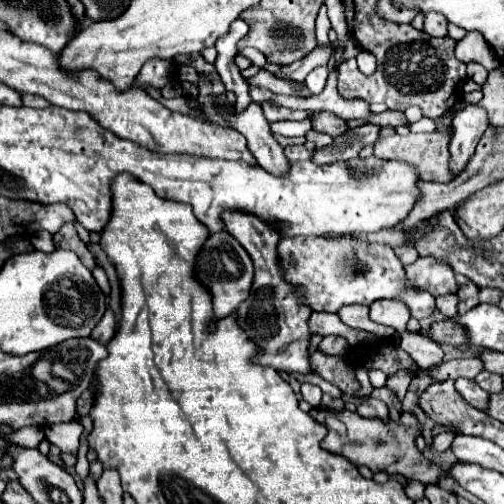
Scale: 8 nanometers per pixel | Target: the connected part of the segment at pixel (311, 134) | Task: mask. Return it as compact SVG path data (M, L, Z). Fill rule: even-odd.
M311 130L307 133L306 139L313 141L316 145L316 148L326 147L327 145L331 145L333 142L333 138L328 134L320 133L314 130Z

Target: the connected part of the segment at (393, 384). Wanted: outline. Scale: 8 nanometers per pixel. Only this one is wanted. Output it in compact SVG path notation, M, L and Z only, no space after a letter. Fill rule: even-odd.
M391 375L391 379L387 379L385 387L391 389L391 391L395 391L399 395L399 399L403 399L403 395L405 395L411 379L413 379L411 375Z

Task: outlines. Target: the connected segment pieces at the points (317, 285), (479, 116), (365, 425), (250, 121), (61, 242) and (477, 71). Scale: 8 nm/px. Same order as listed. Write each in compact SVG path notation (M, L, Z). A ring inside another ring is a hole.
M291 237L281 239L279 257L285 267L285 279L301 287L313 311L337 313L341 305L369 305L375 299L399 299L417 319L429 317L435 309L433 295L407 287L403 263L387 245L369 245L355 239L329 241L325 237Z
M467 105L455 113L451 129L451 171L459 175L475 153L475 147L487 129L487 115L479 111L479 105Z
M341 411L341 413L333 413L335 417L339 417L345 425L347 425L347 433L349 433L349 443L341 443L341 439L337 437L337 433L333 429L329 429L327 437L323 439L321 447L347 457L353 465L367 465L371 471L385 471L385 473L401 473L407 479L417 479L421 483L435 483L439 479L439 475L443 473L435 463L431 463L429 459L425 459L419 449L415 447L415 435L421 433L421 427L417 423L417 419L409 413L401 413L401 423L381 423L377 419L365 419L359 413L349 413L349 411Z
M251 103L241 115L227 115L227 121L233 129L243 133L259 167L271 171L271 175L283 175L283 171L287 171L289 159L283 155L283 147L273 139L269 121L263 117L263 111L257 103Z
M65 223L65 225L61 227L61 231L55 235L55 245L57 245L57 247L63 247L63 249L75 251L75 253L81 257L81 261L83 261L89 269L93 269L93 265L95 265L95 263L93 263L93 255L87 251L85 243L79 239L73 223Z
M471 61L471 63L467 63L467 75L469 75L469 79L473 79L475 83L481 83L481 85L483 85L485 79L487 79L487 69L485 69L483 65Z

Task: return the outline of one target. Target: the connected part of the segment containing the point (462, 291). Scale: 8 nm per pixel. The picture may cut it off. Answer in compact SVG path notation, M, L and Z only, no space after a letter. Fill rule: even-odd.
M457 275L457 283L459 283L459 291L457 291L459 305L457 305L457 311L465 313L465 311L469 311L471 307L475 307L479 303L479 299L477 299L479 287L471 279L467 279L463 275Z

